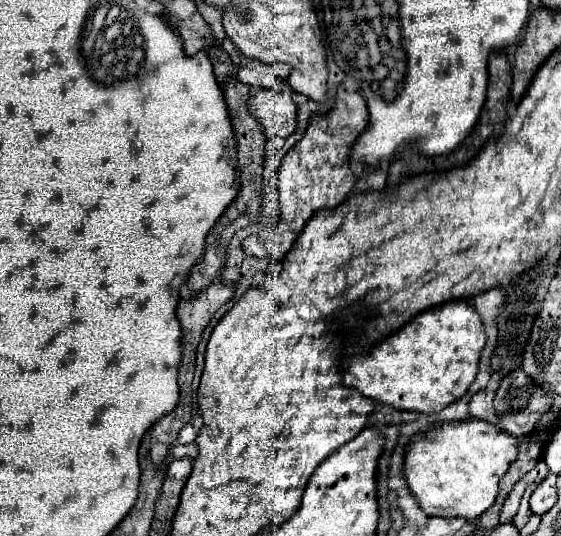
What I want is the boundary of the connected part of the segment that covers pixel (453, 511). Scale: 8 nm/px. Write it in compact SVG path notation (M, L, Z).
M469 417L465 421L447 421L435 423L427 431L419 431L413 435L411 443L405 449L403 475L407 479L411 495L421 505L423 513L429 517L465 517L475 519L483 511L487 511L497 497L499 479L507 471L509 463L517 457L517 441L515 437L503 433L497 425L491 425L483 419Z

